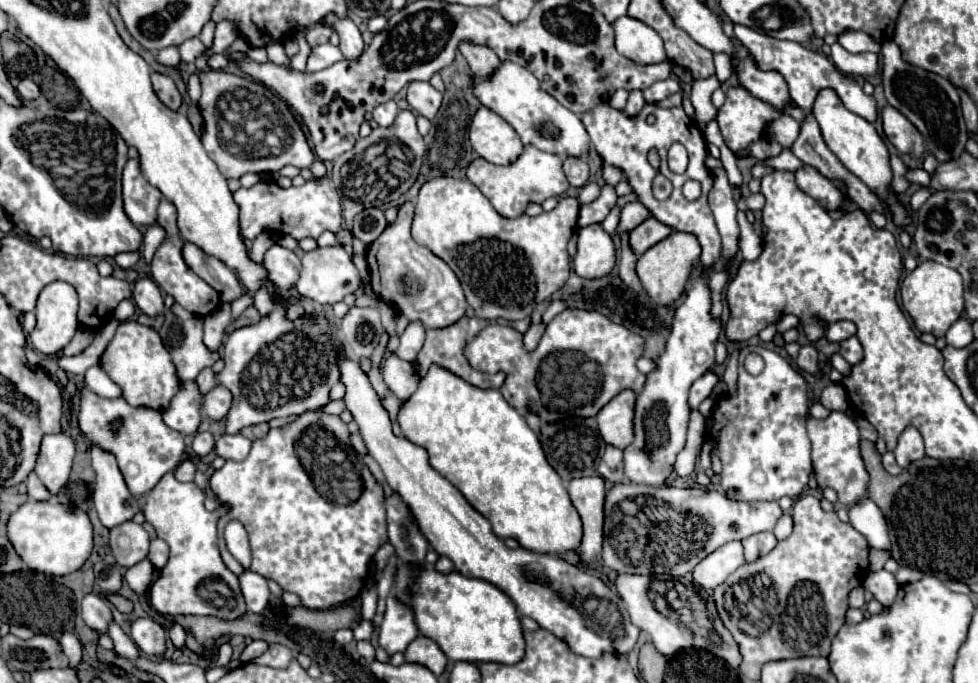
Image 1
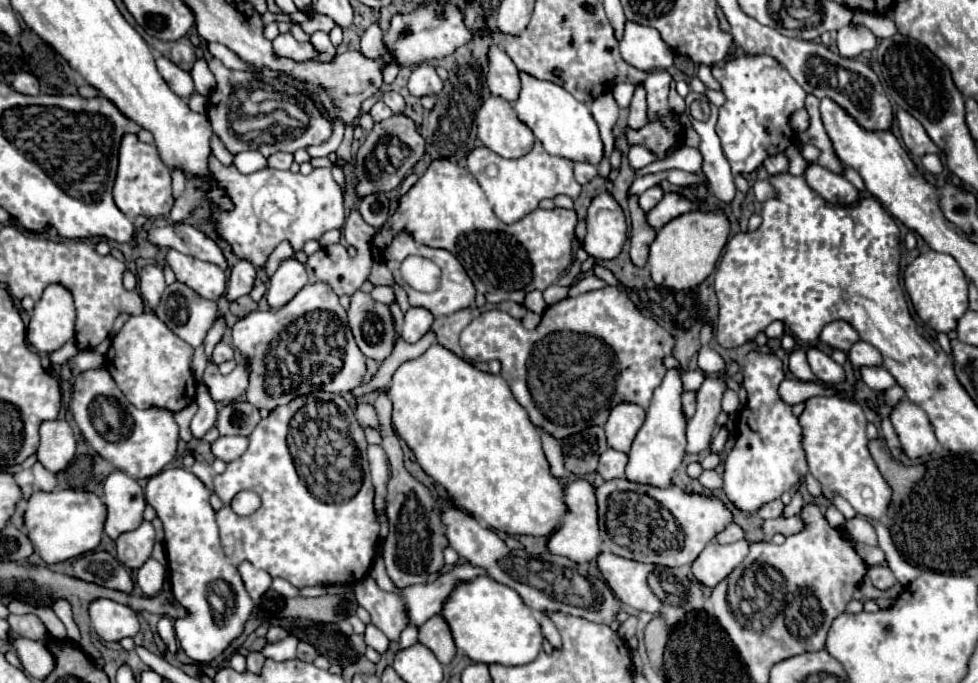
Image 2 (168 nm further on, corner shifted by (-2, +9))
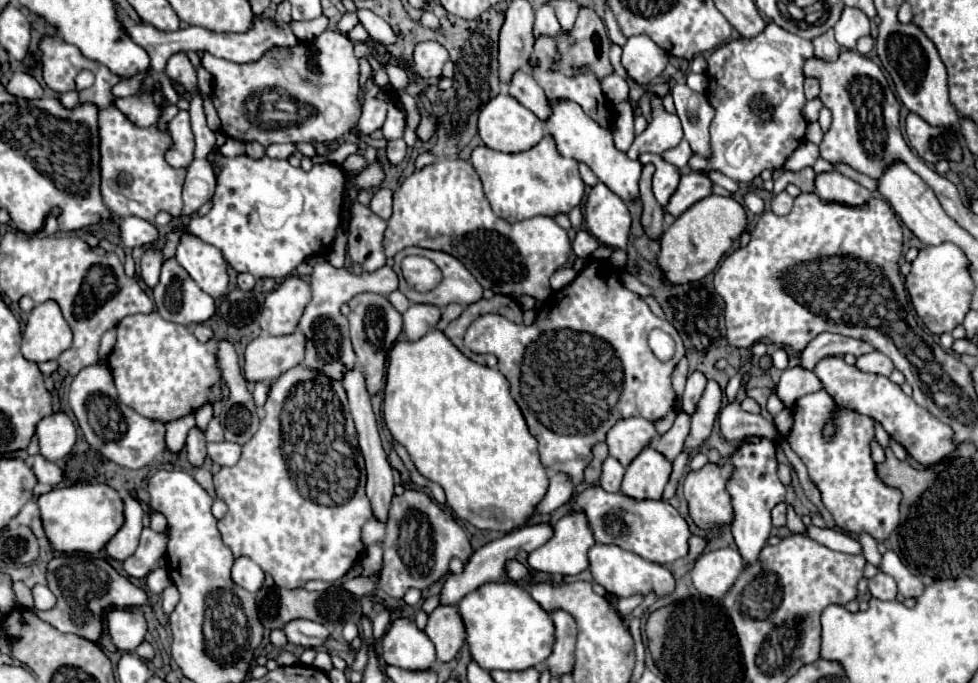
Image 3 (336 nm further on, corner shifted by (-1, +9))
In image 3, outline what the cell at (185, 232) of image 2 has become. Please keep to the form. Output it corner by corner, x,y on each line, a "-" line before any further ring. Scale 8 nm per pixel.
127,217
127,219
121,219
119,223
119,229
121,229
121,239
127,247
145,247
145,249
151,249
157,241
159,241
159,229
149,223
149,221
143,221
139,217

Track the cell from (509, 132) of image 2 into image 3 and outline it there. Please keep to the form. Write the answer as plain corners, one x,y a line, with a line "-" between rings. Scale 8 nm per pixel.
497,95
493,97
479,113
479,135
489,149
501,153
521,153
535,147
545,135
545,123
537,119
529,109
525,109
519,101
511,95

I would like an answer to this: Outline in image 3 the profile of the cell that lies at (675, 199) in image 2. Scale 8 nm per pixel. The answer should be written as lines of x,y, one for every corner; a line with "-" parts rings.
767,23
765,31
753,39
735,39
729,41
721,47
717,47
711,57
707,59
709,69
709,89
707,89
707,99
715,107
715,119
711,121
711,145
713,153
709,159
693,155
689,161
689,171
681,175
679,187
663,207
665,213
671,213
673,217
679,217
683,211
687,211
693,203
701,201
703,197
711,195
711,181
703,175
703,171
723,171
727,177
735,181
749,183
753,181
763,169
777,169
781,163
803,143
805,139
805,119
801,117
801,107
805,105
805,95
803,95
803,73
801,65
805,57
813,55
813,43
809,39
797,37
793,33
785,33
779,25

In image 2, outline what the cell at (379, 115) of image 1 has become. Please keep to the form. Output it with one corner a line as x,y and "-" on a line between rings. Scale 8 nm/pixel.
378,101
378,103
374,103
374,107
370,109
370,115
372,115
372,119
378,123
378,121
384,121
384,119
392,117
392,111
390,111
382,101

